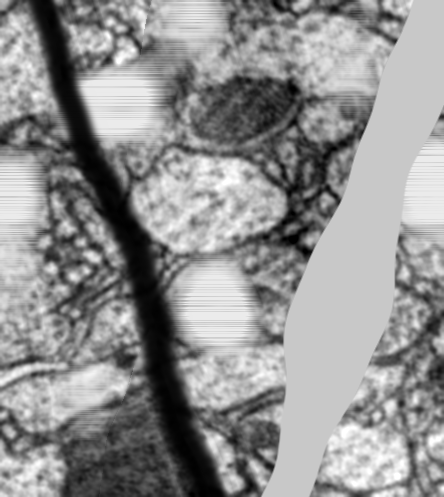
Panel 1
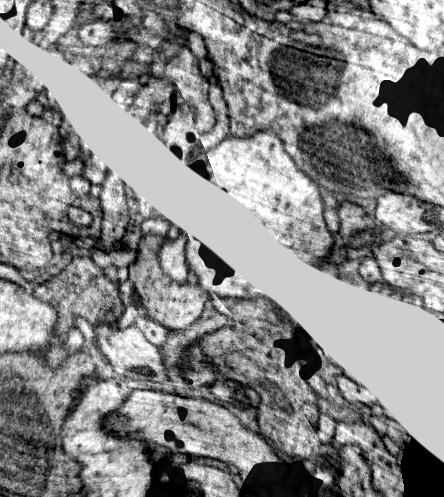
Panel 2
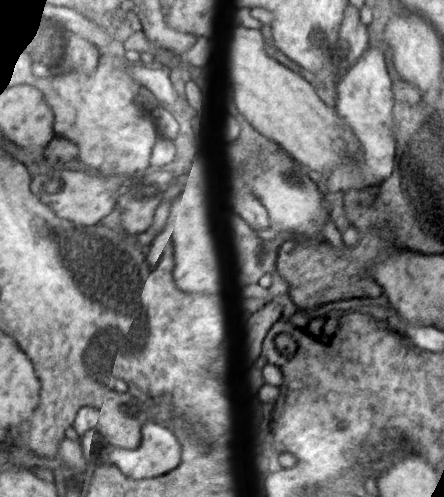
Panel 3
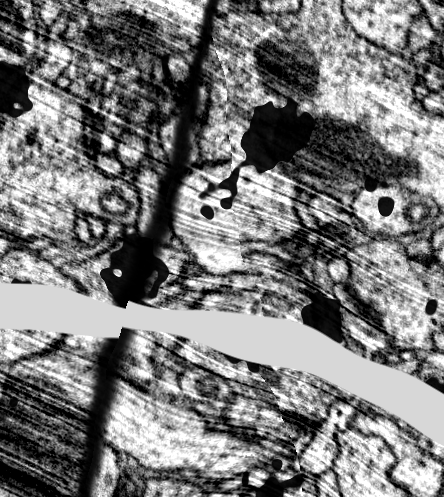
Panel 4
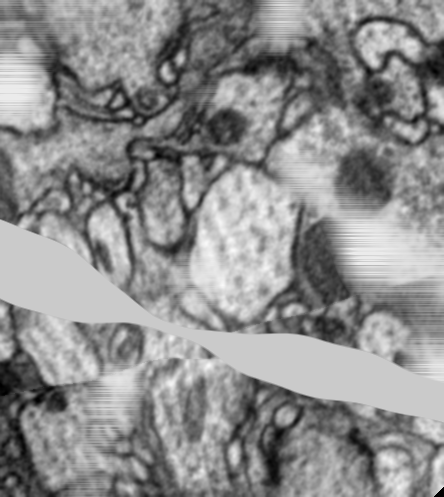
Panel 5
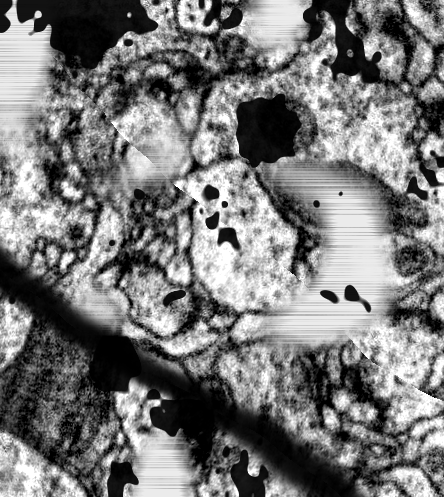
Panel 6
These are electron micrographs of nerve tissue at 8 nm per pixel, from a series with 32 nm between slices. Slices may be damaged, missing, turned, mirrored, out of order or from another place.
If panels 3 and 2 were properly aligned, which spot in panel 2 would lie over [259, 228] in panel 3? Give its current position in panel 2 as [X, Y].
[146, 323]

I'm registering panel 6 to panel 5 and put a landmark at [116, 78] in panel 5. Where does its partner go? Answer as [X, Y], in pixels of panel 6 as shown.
[34, 239]

